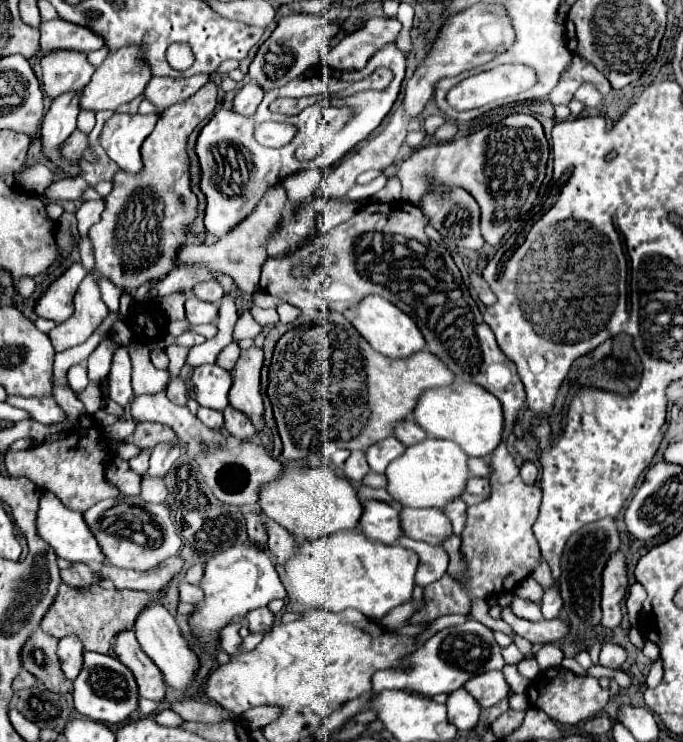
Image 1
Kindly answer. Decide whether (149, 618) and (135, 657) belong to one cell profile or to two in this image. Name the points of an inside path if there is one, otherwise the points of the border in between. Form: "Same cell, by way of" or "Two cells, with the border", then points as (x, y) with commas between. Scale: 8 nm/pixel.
Two cells, with the border (133, 630), (146, 655), (160, 668), (167, 686)

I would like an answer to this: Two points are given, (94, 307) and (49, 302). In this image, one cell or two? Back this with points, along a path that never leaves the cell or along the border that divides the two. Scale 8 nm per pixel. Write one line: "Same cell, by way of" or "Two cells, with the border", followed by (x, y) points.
Two cells, with the border (57, 324), (63, 323), (72, 317), (73, 310), (75, 310), (75, 294), (78, 292), (80, 283), (89, 273)

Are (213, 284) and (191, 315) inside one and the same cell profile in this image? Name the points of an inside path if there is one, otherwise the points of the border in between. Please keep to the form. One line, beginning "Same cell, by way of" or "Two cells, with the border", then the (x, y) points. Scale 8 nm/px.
Two cells, with the border (191, 294), (194, 297), (201, 299), (202, 301), (215, 303), (218, 306)

